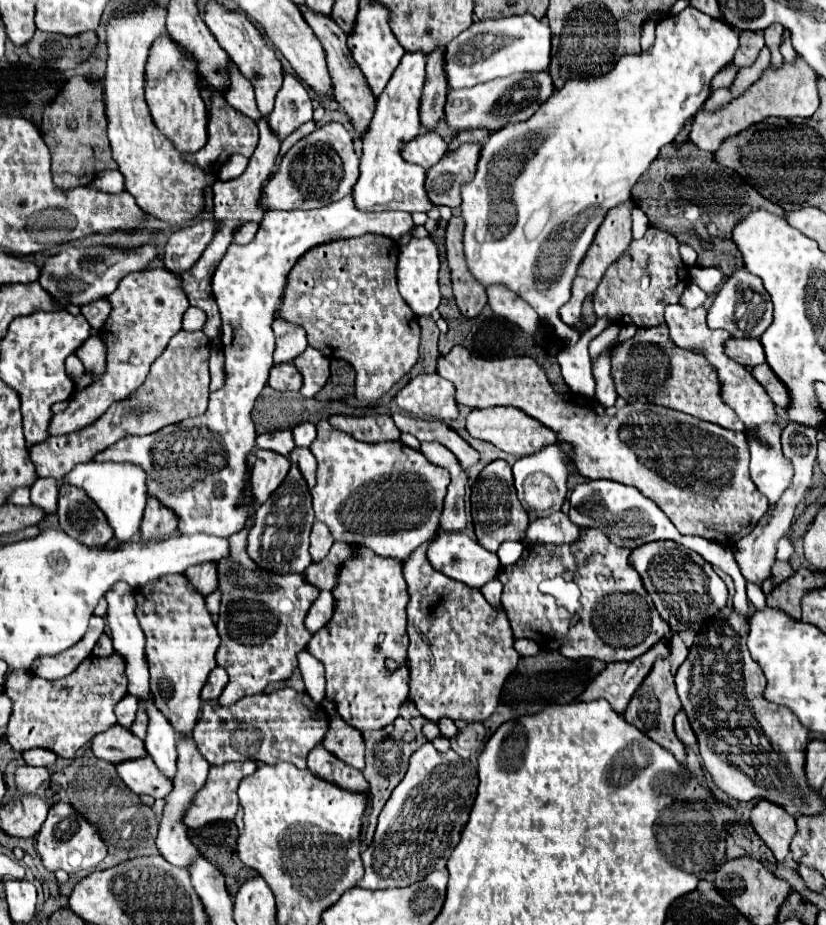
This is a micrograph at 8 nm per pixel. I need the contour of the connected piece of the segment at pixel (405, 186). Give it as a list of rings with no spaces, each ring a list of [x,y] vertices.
[[[420,51],[404,53],[400,65],[396,67],[392,79],[384,87],[378,97],[376,113],[372,117],[370,129],[364,133],[362,139],[362,161],[360,161],[360,179],[354,185],[354,203],[362,211],[386,211],[386,209],[400,209],[400,211],[430,211],[438,209],[442,219],[448,221],[452,217],[448,207],[432,205],[428,201],[428,193],[424,189],[426,169],[412,165],[400,157],[402,143],[412,141],[420,133],[420,119],[418,119],[418,101],[420,91],[424,85],[424,67],[426,57]]]

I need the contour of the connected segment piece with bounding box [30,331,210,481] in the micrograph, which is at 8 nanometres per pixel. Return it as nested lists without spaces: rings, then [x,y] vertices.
[[[178,331],[166,351],[152,363],[150,375],[146,381],[124,401],[116,401],[110,409],[96,419],[92,425],[62,437],[48,437],[42,443],[30,447],[30,457],[36,465],[38,477],[54,477],[60,481],[74,465],[90,461],[98,451],[114,445],[126,435],[150,435],[158,429],[184,421],[188,417],[204,415],[208,405],[208,355],[210,355],[210,341],[202,331]]]

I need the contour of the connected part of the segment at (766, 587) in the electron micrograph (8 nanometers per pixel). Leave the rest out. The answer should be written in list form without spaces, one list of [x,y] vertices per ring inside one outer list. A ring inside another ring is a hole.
[[[776,561],[774,567],[772,567],[772,573],[768,577],[768,581],[764,581],[764,585],[762,585],[762,591],[768,595],[776,585],[780,585],[792,573],[794,573],[794,569],[792,569],[792,565],[788,561]]]

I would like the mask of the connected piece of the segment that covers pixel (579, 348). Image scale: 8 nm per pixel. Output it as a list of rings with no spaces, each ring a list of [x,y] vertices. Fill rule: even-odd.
[[[598,319],[586,333],[582,334],[576,347],[563,349],[557,356],[561,373],[569,388],[576,395],[592,397],[594,393],[594,377],[592,377],[592,361],[588,355],[588,343],[596,337],[604,327],[608,327],[608,319]]]

